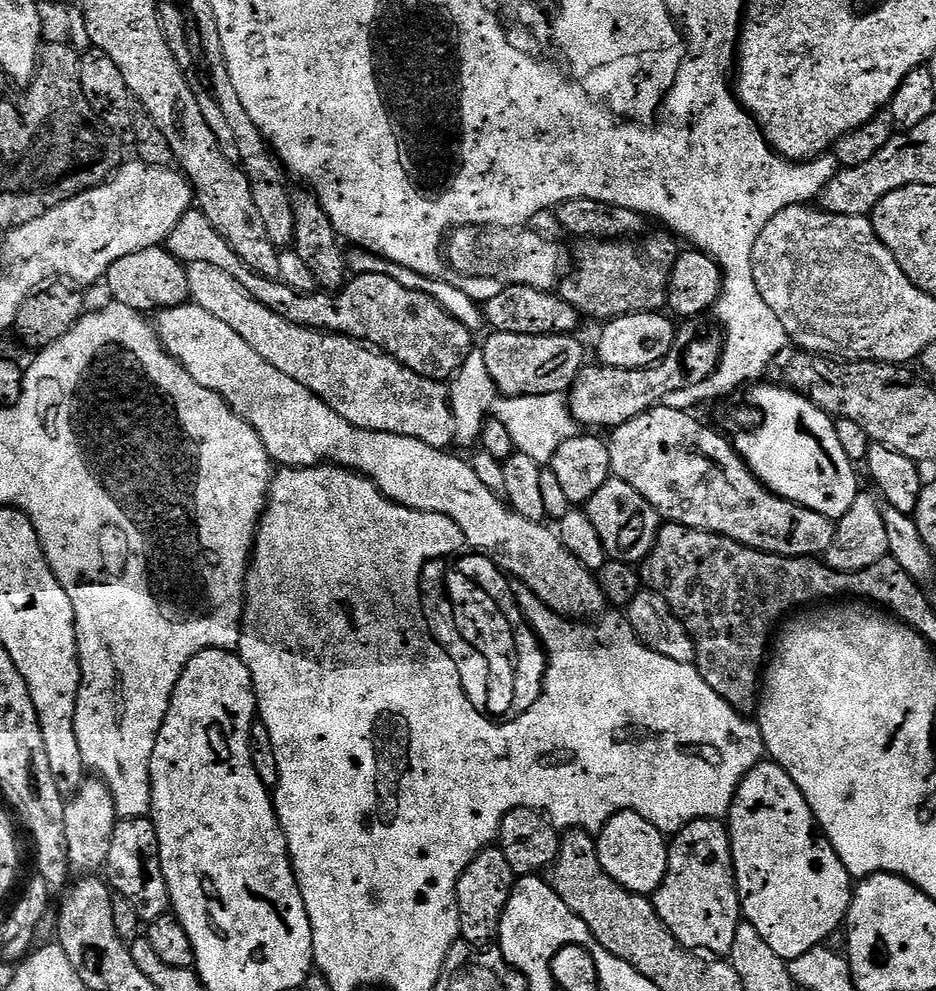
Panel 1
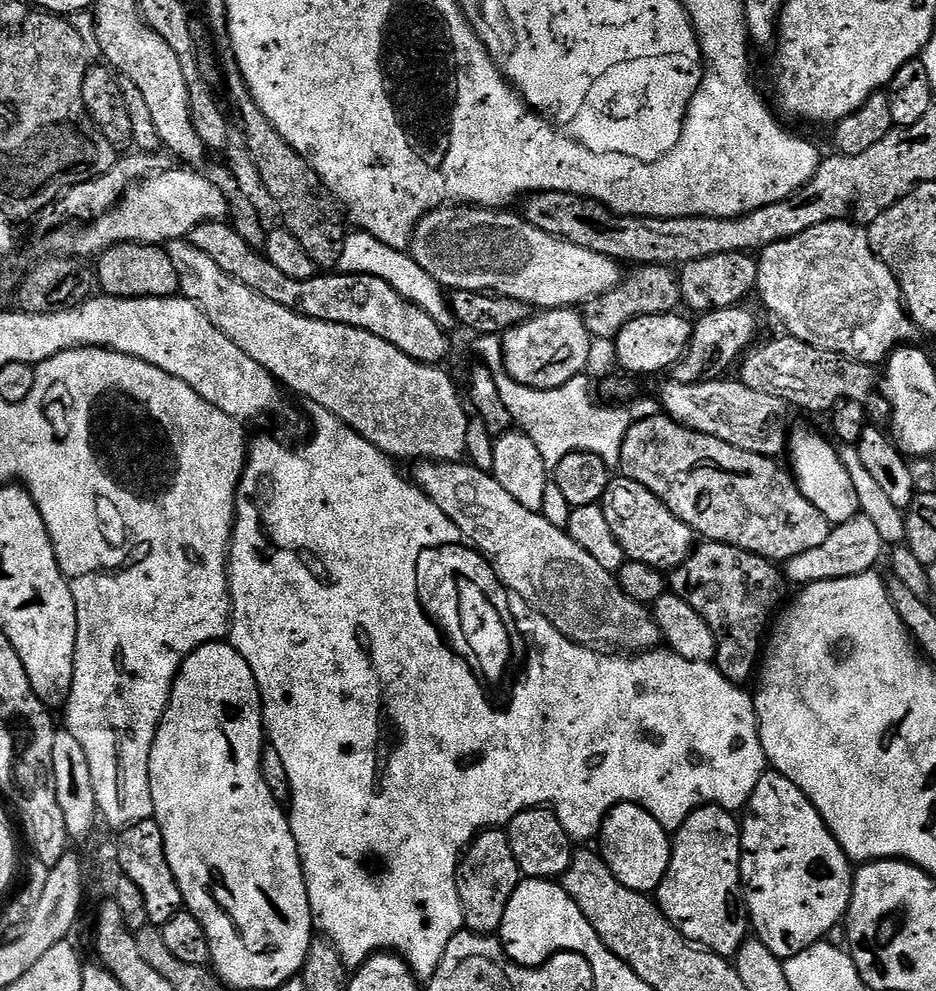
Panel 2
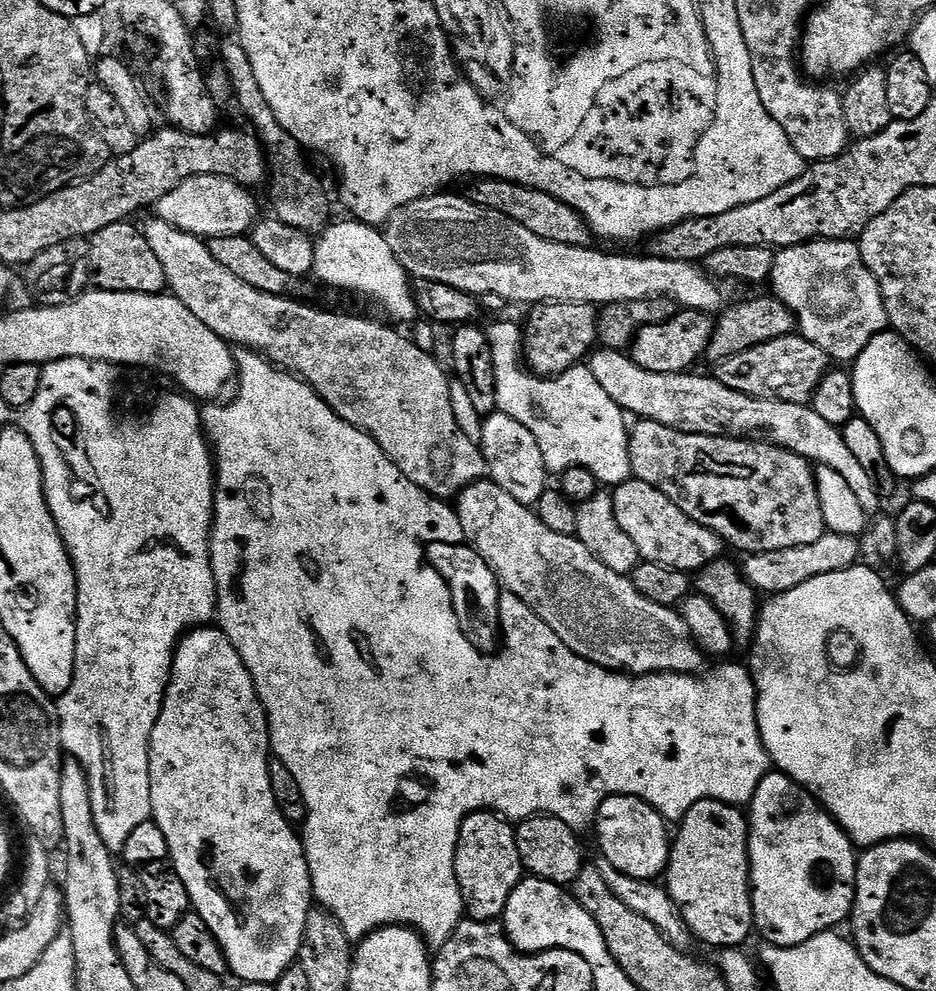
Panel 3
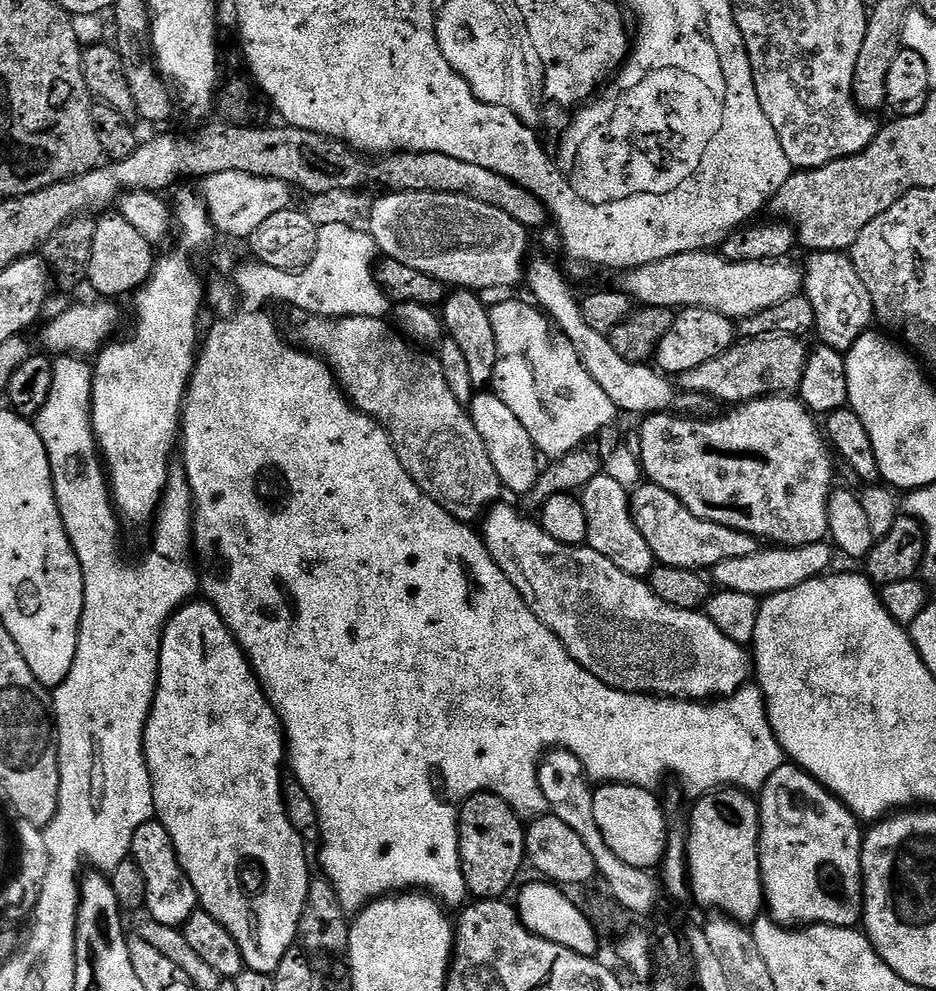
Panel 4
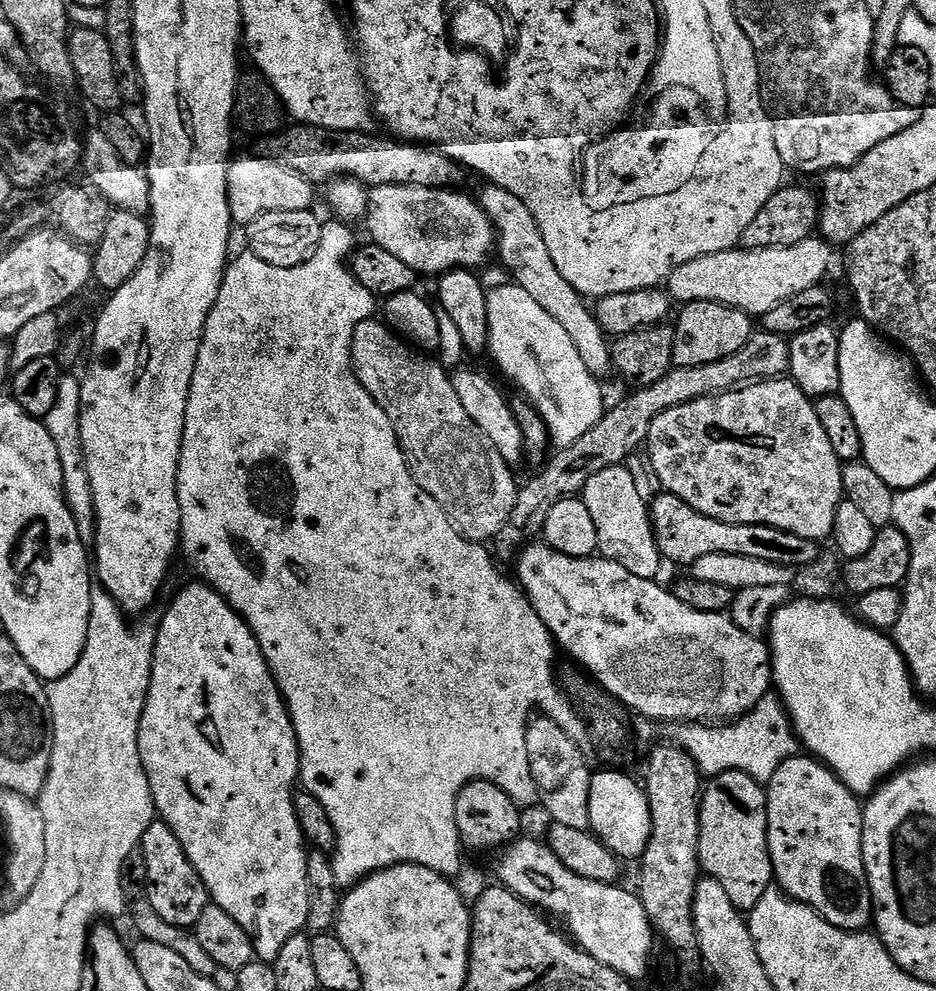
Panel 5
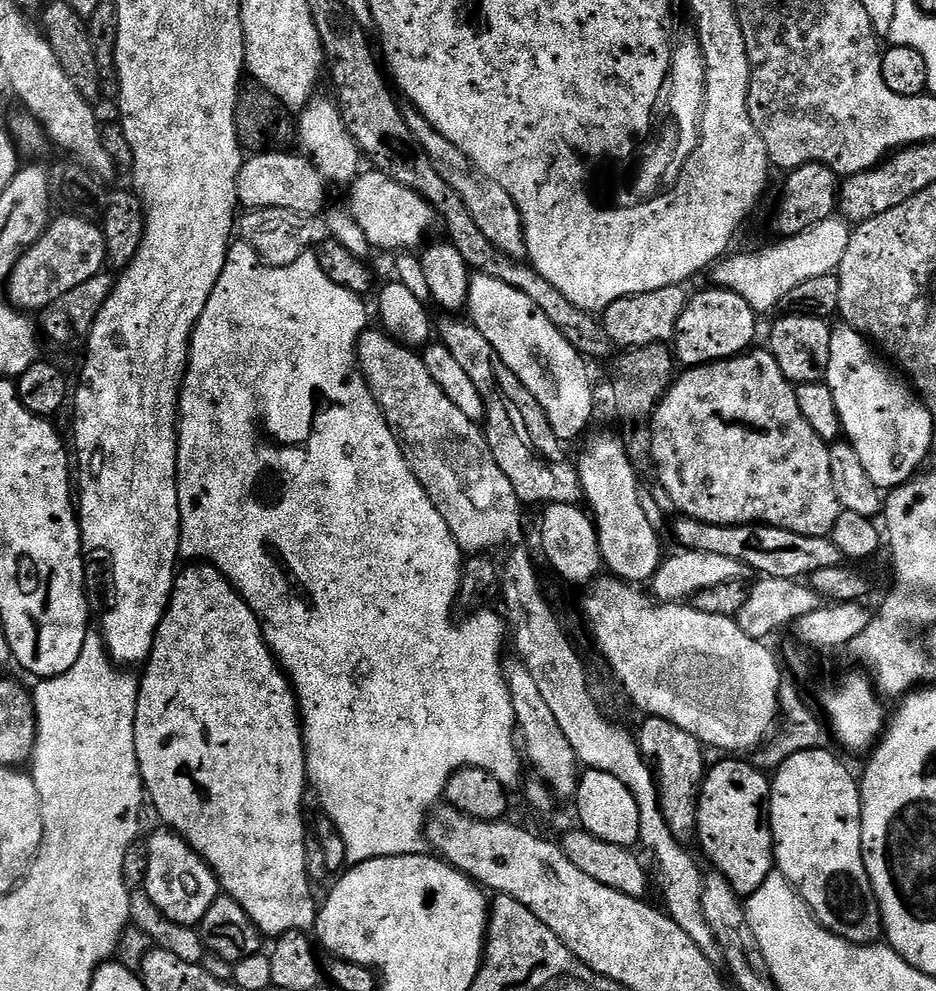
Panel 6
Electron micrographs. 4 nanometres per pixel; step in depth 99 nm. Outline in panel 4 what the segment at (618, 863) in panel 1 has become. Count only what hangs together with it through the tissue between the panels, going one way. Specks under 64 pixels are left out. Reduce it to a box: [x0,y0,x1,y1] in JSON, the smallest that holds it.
[593,784,670,870]

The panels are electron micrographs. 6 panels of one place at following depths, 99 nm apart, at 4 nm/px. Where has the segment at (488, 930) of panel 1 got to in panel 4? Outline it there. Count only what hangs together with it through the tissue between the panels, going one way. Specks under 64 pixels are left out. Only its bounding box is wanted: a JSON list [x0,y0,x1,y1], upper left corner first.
[460,792,525,900]

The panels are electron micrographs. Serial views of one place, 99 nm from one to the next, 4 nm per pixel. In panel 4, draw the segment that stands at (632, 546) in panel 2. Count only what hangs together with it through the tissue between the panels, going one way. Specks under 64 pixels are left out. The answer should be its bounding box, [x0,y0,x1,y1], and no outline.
[630,482,758,570]

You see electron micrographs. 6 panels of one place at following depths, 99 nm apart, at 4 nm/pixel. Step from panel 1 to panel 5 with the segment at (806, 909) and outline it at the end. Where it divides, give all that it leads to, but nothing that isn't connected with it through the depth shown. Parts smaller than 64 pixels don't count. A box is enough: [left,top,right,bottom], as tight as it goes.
[766,754,873,932]

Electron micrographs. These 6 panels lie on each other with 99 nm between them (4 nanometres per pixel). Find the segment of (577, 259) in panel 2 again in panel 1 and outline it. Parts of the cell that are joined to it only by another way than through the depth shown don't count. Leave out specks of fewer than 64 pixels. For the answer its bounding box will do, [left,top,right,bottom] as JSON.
[446,227,562,290]

